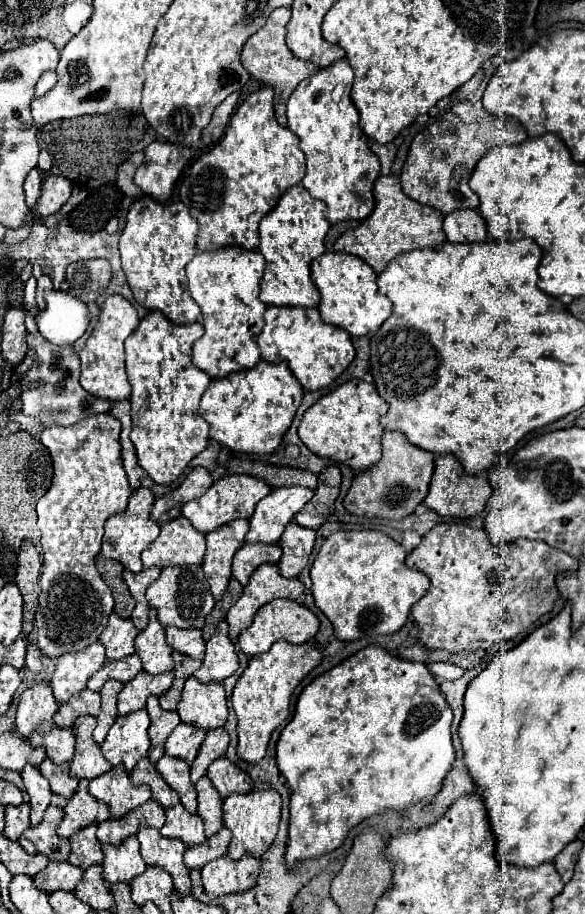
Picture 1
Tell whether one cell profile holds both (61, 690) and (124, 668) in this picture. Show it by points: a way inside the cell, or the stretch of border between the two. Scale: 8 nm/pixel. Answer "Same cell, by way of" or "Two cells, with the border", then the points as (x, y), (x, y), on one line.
Two cells, with the border (87, 688), (87, 683), (89, 682), (89, 679), (103, 666), (103, 663), (105, 663), (105, 661), (108, 660)

